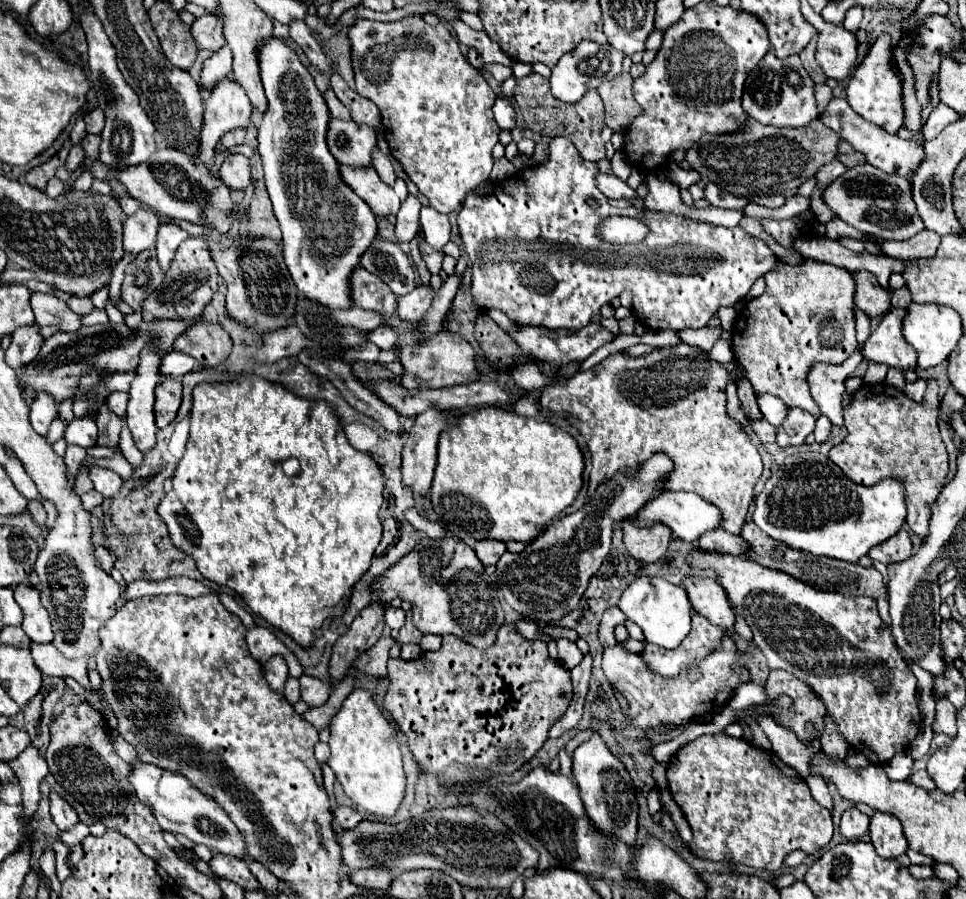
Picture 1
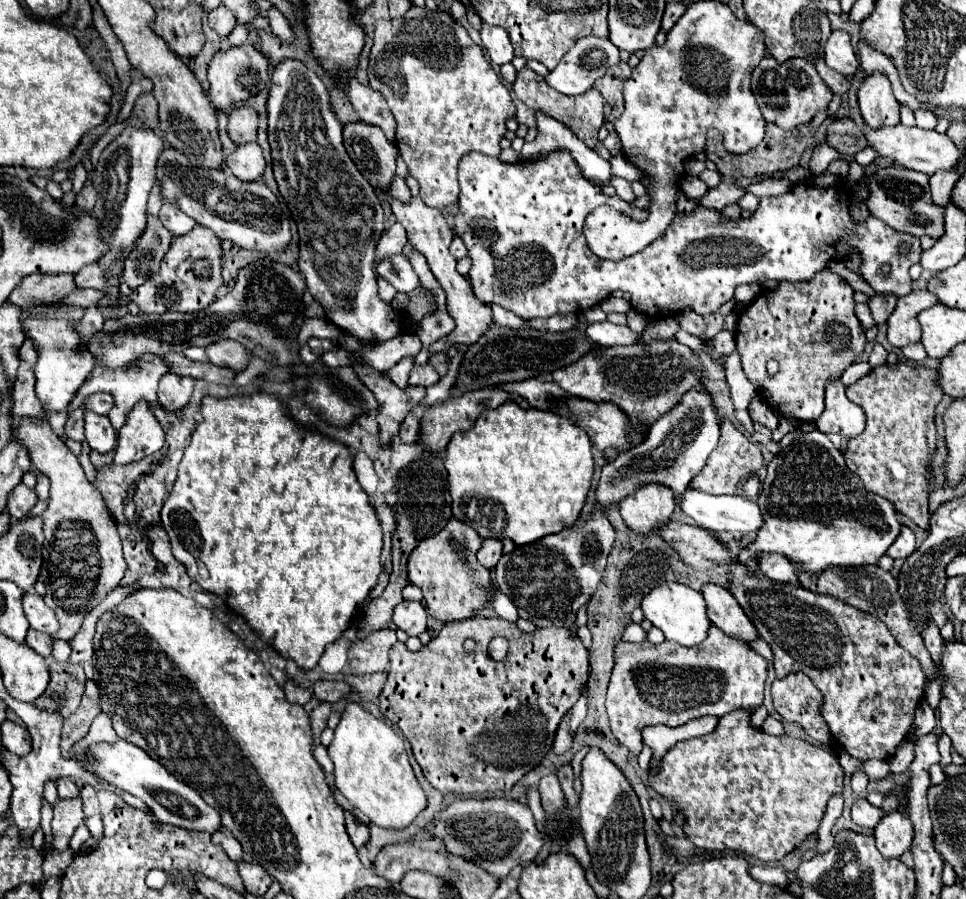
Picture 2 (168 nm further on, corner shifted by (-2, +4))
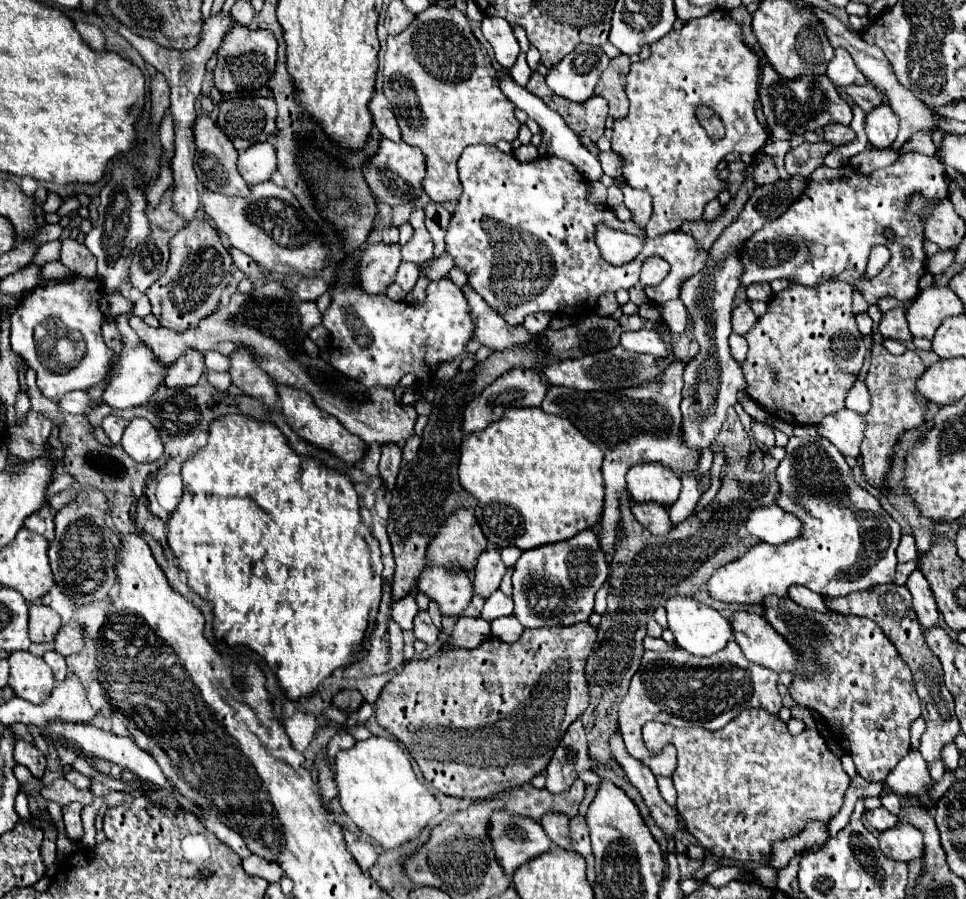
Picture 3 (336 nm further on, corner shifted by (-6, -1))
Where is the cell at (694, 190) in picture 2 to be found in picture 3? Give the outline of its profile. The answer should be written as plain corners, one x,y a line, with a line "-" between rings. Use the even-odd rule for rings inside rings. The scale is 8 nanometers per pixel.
714,199
714,201
710,201
708,205
706,205
706,211
704,211
704,221
716,221
718,217
720,217
720,213
722,213
722,203
718,201
718,199

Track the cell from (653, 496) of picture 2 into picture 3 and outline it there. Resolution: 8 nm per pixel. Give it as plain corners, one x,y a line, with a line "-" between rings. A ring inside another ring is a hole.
660,463
634,465
628,475
628,493
634,501
656,501
664,507
676,503
680,495
680,477

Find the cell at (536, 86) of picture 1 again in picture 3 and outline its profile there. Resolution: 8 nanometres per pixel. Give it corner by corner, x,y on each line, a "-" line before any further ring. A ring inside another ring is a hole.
532,73
526,89
534,95
538,95
552,111
556,111
560,117
564,117
566,125
580,137
588,137
590,141
598,141
604,135
604,123
608,117
608,105
604,97
590,97
584,103
572,103
556,97
544,77
540,73

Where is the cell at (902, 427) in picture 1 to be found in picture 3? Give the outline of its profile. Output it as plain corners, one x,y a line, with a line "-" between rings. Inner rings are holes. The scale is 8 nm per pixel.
878,343
872,345
872,365
866,377
866,387
870,391
872,407
864,415
866,429
864,429
864,439
860,445
860,455
864,459
864,479
872,485
878,485
884,481
896,437
906,429
922,425
924,421
928,401
920,397
920,393
914,387
916,377
922,375
924,369
926,367
920,361
916,351
892,355
884,345
878,345

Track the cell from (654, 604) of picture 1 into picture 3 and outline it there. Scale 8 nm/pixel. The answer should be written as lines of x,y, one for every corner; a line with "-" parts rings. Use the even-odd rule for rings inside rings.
670,597
666,601
666,613
668,613
668,627
672,629
676,643
686,649
692,655
714,655
732,639
732,627
730,621
724,619
716,609
698,603
690,597

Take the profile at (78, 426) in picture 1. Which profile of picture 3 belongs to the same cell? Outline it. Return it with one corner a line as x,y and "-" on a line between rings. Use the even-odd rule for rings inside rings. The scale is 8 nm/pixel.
106,415
102,419
102,427
104,427
104,433
110,437
110,441
114,445
118,445
122,439
122,431
126,427
126,421
120,415

